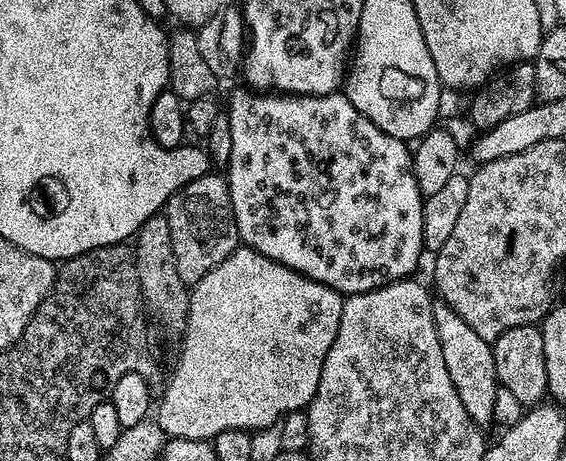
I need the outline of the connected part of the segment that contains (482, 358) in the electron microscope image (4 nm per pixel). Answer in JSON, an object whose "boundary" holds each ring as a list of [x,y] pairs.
{"boundary":[[[442,300],[432,305],[433,324],[437,328],[437,340],[441,340],[441,356],[445,356],[445,369],[449,371],[449,380],[453,380],[453,388],[457,388],[457,396],[461,396],[461,404],[465,404],[465,412],[476,425],[487,428],[495,418],[495,393],[500,393],[499,377],[495,367],[495,351],[492,343],[481,340],[453,308],[449,308]]]}

